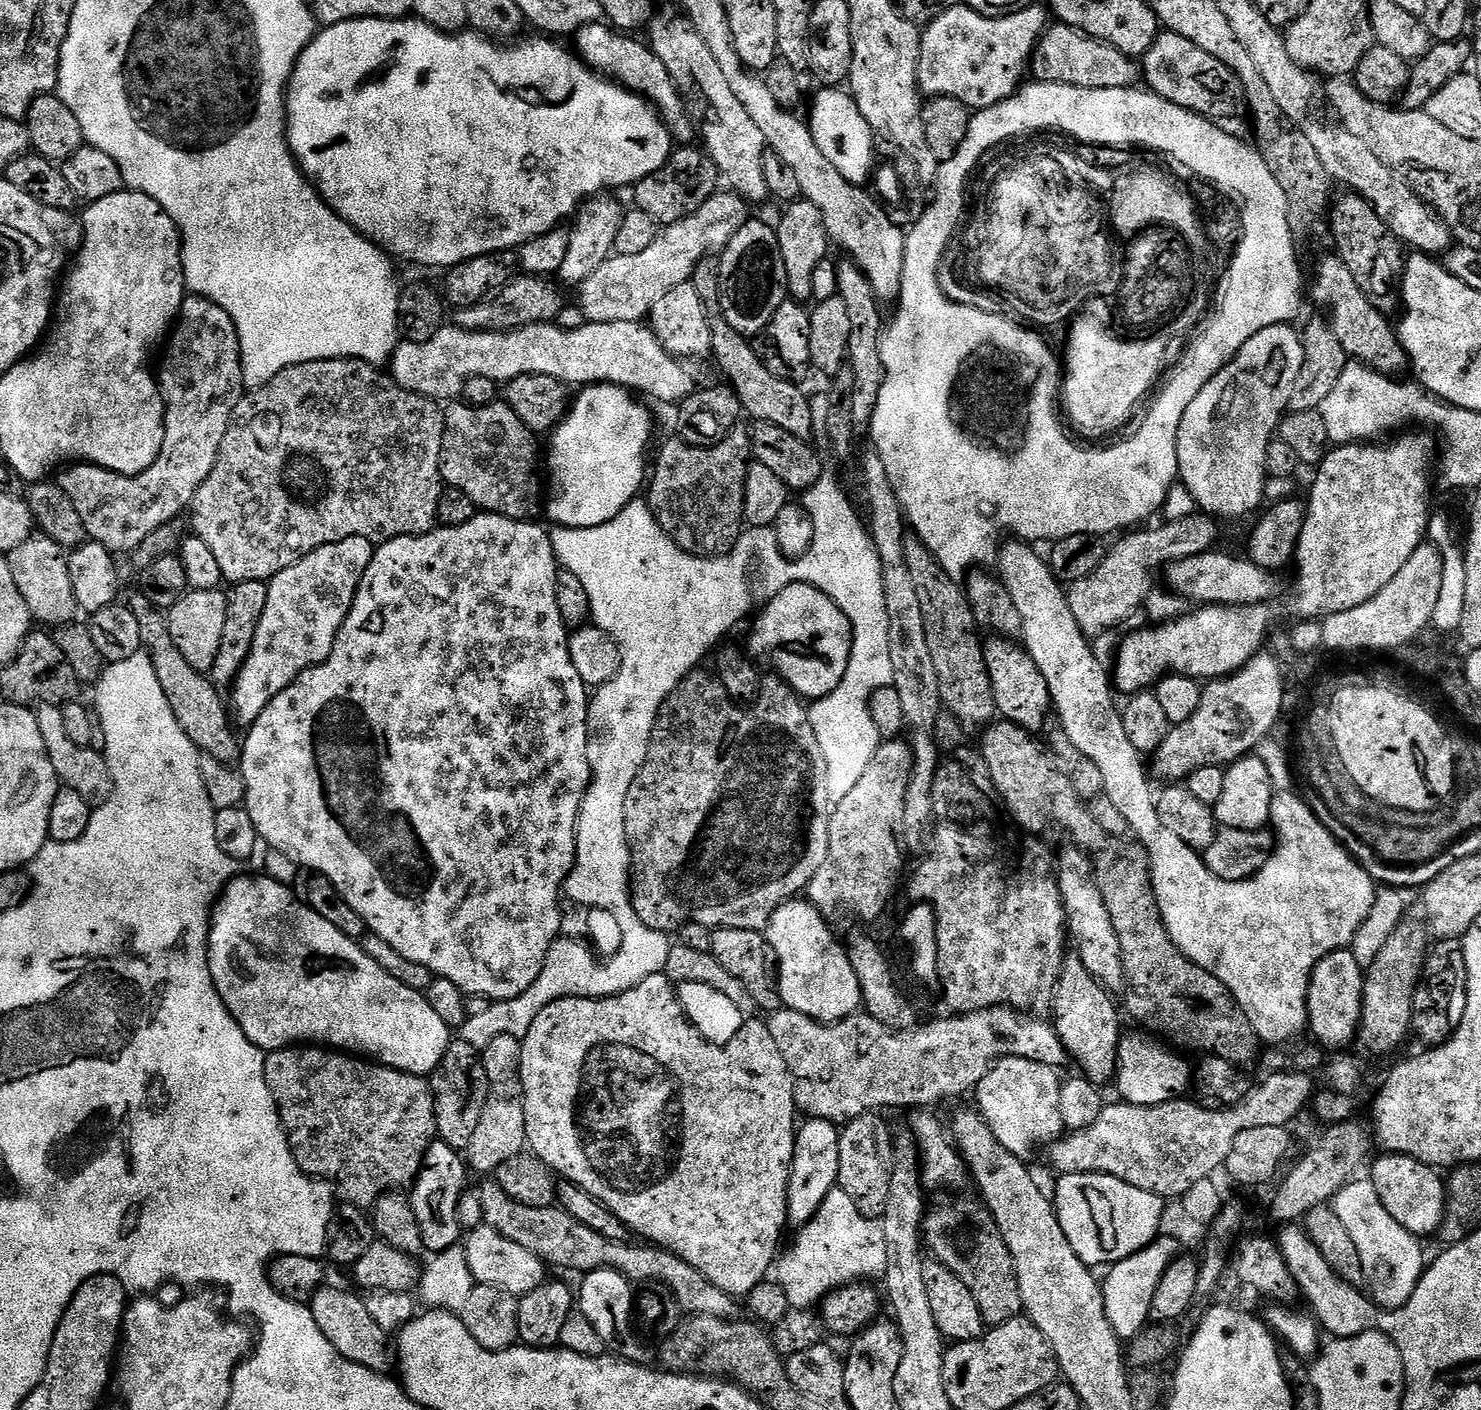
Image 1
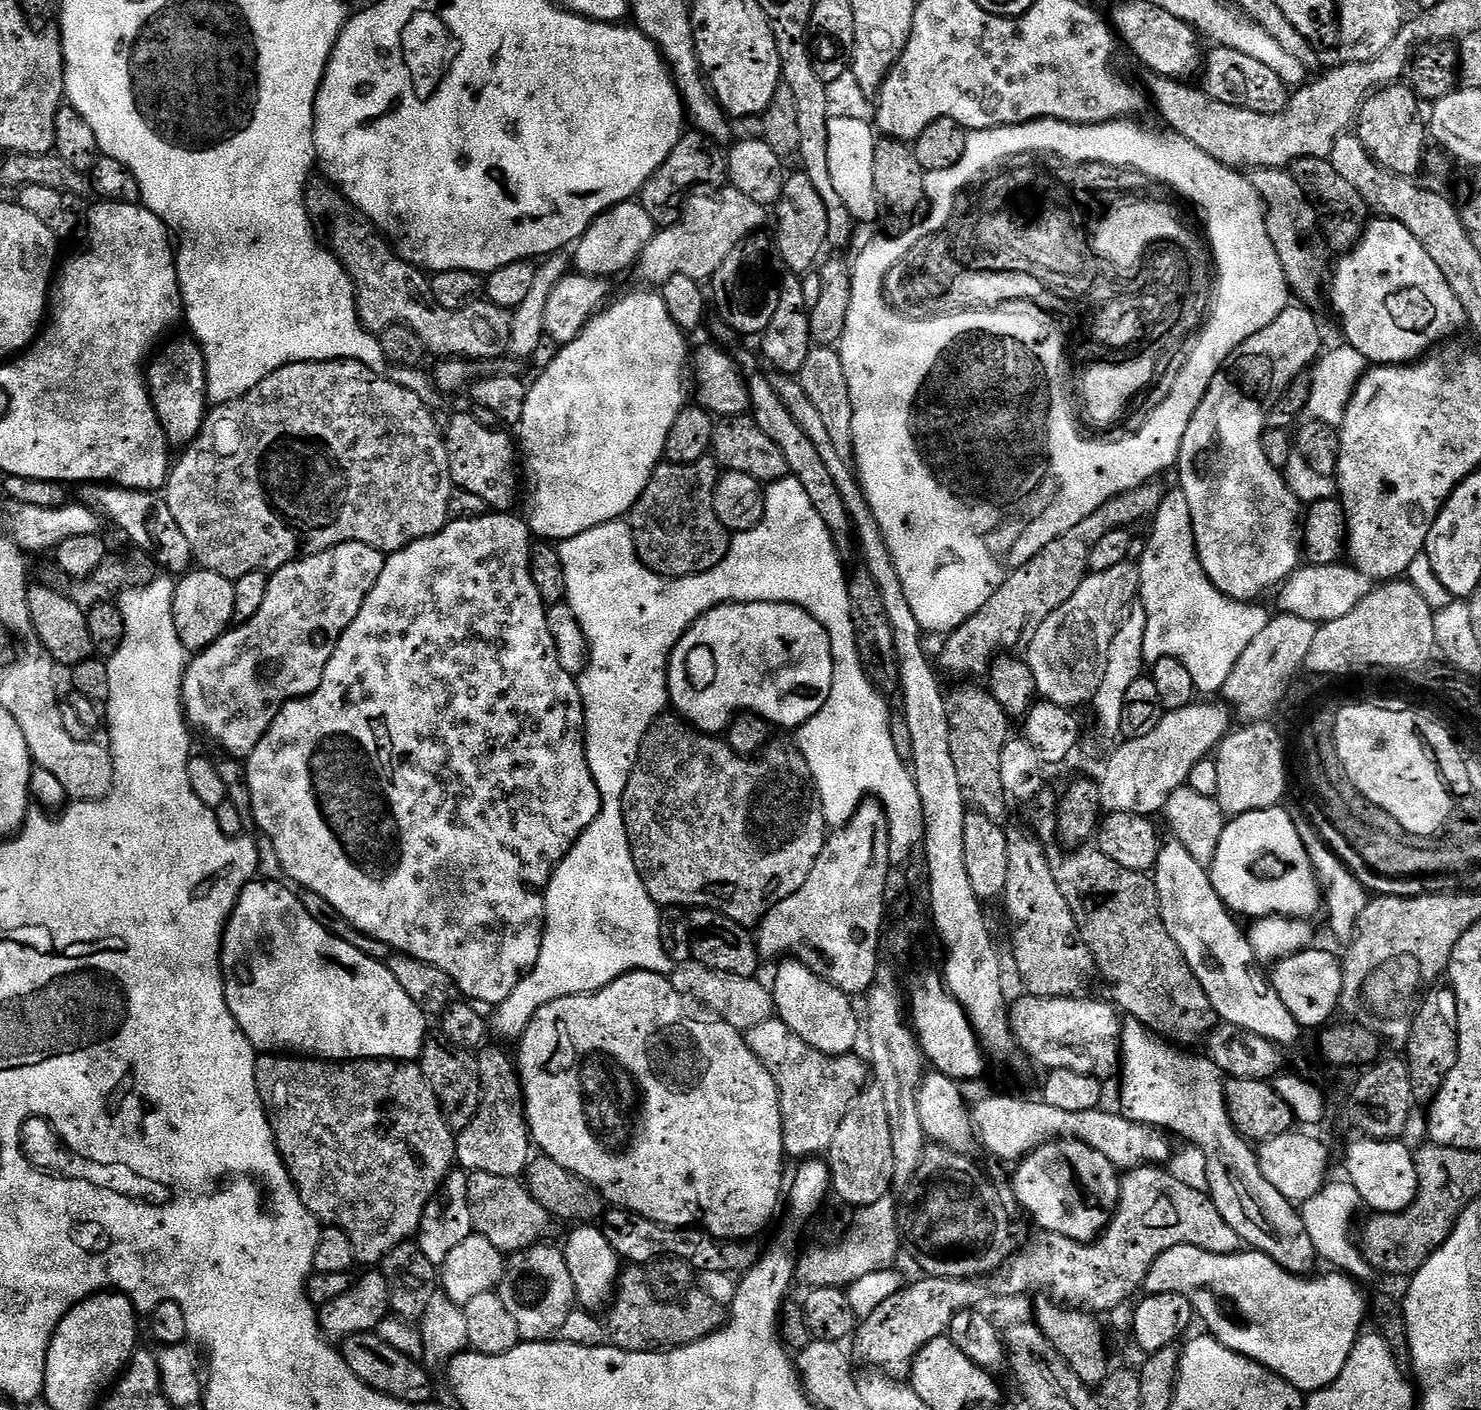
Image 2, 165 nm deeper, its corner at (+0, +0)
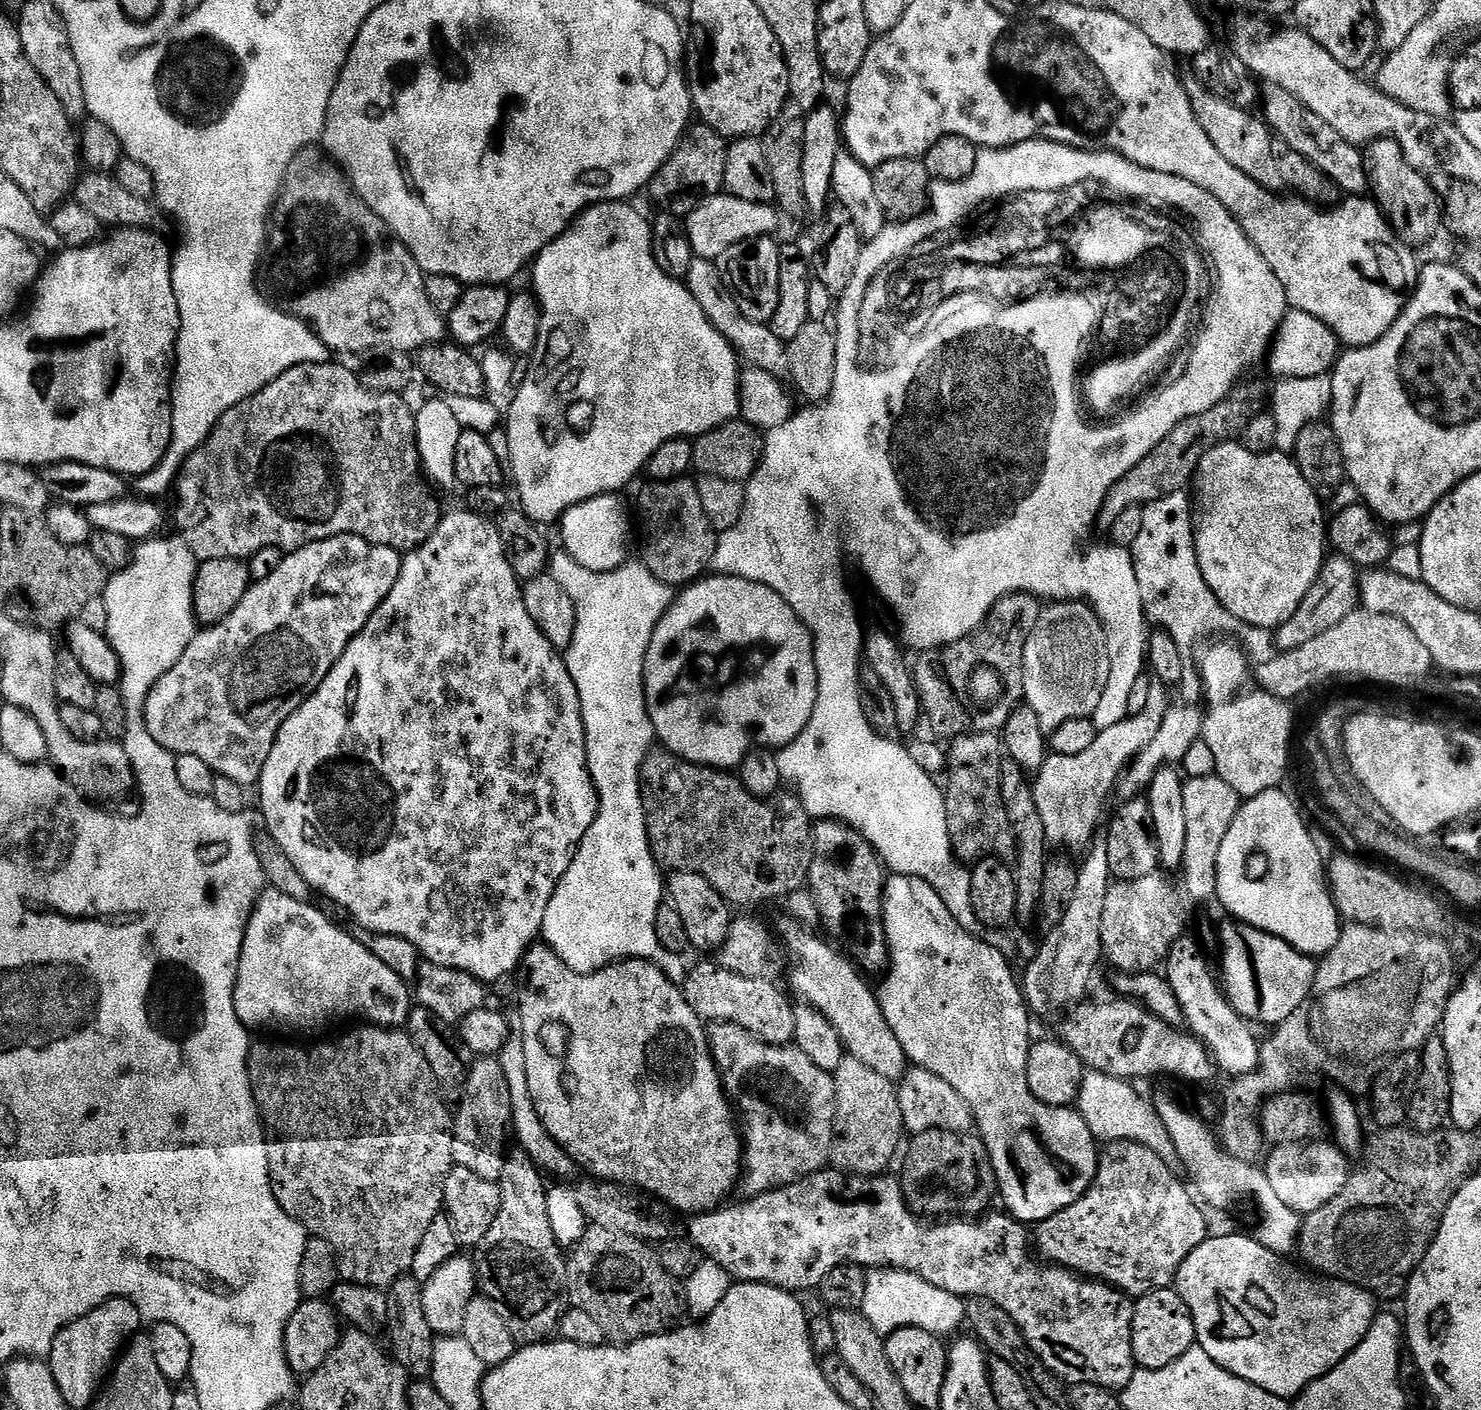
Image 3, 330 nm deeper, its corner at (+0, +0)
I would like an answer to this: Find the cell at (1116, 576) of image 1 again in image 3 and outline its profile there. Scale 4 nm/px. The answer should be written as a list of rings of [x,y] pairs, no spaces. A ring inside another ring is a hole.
[[[1056,602],[1053,608],[1041,611],[1034,630],[1030,630],[1024,651],[1024,694],[1027,707],[1038,714],[1045,733],[1050,734],[1070,718],[1089,718],[1097,706],[1104,703],[1106,686],[1110,682],[1110,654],[1104,626],[1096,616],[1095,607],[1084,602]]]

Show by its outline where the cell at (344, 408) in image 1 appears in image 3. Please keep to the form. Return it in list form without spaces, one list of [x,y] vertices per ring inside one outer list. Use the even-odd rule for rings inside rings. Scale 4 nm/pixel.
[[[335,362],[299,364],[286,370],[281,376],[274,378],[274,382],[270,382],[250,398],[226,410],[206,443],[194,455],[186,458],[174,485],[176,528],[180,531],[177,532],[179,539],[183,540],[186,546],[190,546],[190,550],[200,562],[218,558],[247,561],[263,548],[295,550],[331,536],[357,536],[363,540],[369,540],[371,544],[390,546],[395,552],[401,554],[420,548],[436,533],[436,527],[442,519],[442,511],[440,512],[440,504],[436,501],[437,493],[430,487],[420,467],[419,446],[415,432],[416,412],[404,399],[403,395],[394,392],[371,392],[360,381],[359,375],[353,369],[351,372],[344,364],[335,364]]]

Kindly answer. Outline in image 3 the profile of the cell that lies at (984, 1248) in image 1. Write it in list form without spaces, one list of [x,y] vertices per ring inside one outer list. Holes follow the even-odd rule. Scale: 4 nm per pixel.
[[[972,1132],[915,1133],[910,1139],[906,1168],[898,1179],[908,1207],[924,1218],[979,1218],[993,1207],[992,1199],[998,1196],[996,1171],[988,1148]]]

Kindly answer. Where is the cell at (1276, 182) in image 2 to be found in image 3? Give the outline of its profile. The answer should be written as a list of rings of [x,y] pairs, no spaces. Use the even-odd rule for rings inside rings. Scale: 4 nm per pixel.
[[[1185,79],[1184,88],[1188,91],[1192,109],[1202,130],[1206,130],[1210,142],[1214,142],[1214,150],[1218,150],[1218,154],[1222,154],[1222,158],[1226,158],[1230,166],[1238,166],[1242,174],[1254,178],[1254,182],[1258,182],[1263,188],[1283,189],[1285,185],[1282,174],[1278,174],[1278,166],[1274,163],[1274,133],[1263,119],[1259,115],[1251,116],[1253,113],[1249,109],[1239,108],[1226,98],[1214,94],[1203,80]]]

